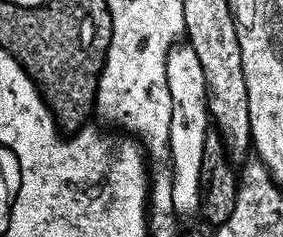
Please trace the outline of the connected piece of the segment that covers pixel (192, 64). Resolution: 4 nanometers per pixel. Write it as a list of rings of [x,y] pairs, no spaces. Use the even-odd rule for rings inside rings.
[[[177,45],[168,52],[166,85],[170,85],[170,153],[172,169],[172,200],[177,216],[195,216],[200,209],[200,174],[202,173],[202,144],[210,130],[206,73],[198,62],[198,53],[190,45]]]

